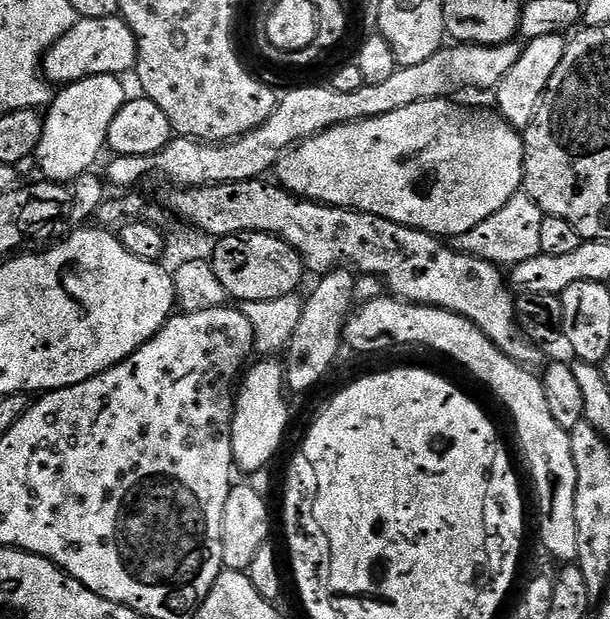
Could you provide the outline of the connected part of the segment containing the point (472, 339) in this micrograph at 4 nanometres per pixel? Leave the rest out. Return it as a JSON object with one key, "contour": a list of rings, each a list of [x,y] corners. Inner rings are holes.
{"contour":[[[383,295],[364,305],[356,305],[344,322],[343,344],[360,353],[372,353],[375,349],[388,349],[391,345],[425,345],[436,353],[445,353],[452,361],[457,361],[468,373],[473,373],[502,404],[508,408],[512,421],[516,424],[516,437],[520,440],[520,449],[528,460],[528,469],[532,472],[532,481],[536,484],[536,497],[540,500],[540,541],[544,549],[560,563],[572,563],[578,555],[578,519],[574,519],[574,491],[578,491],[578,471],[574,467],[574,451],[570,451],[569,430],[558,427],[550,407],[546,404],[544,382],[526,365],[519,365],[510,358],[481,329],[457,313],[439,309],[433,305],[413,305],[398,297]]]}

